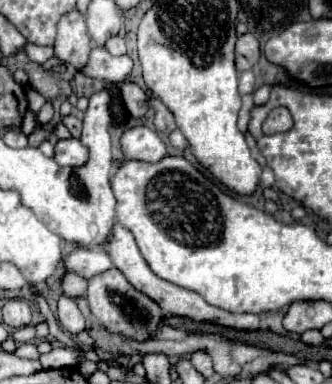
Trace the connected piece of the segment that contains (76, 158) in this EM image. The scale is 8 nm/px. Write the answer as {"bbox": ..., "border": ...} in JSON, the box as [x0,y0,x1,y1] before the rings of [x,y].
{"bbox":[54,139,88,167],"border":[[[62,139],[56,143],[54,161],[66,167],[82,167],[88,163],[88,149],[78,139]]]}

